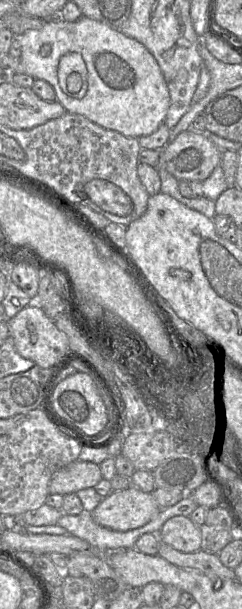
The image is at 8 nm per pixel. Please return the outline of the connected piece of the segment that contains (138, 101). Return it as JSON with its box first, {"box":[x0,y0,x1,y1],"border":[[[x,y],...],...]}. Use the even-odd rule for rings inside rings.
{"box":[16,16,170,138],"border":[[[59,16],[47,20],[40,29],[28,30],[16,37],[19,37],[21,43],[18,73],[48,82],[55,91],[56,101],[62,104],[66,112],[82,115],[102,128],[134,138],[151,135],[164,123],[170,105],[170,94],[158,62],[142,43],[120,30],[84,16],[74,22],[64,21]],[[70,52],[79,53],[87,67],[88,89],[82,99],[67,95],[58,81],[59,60]]]}

